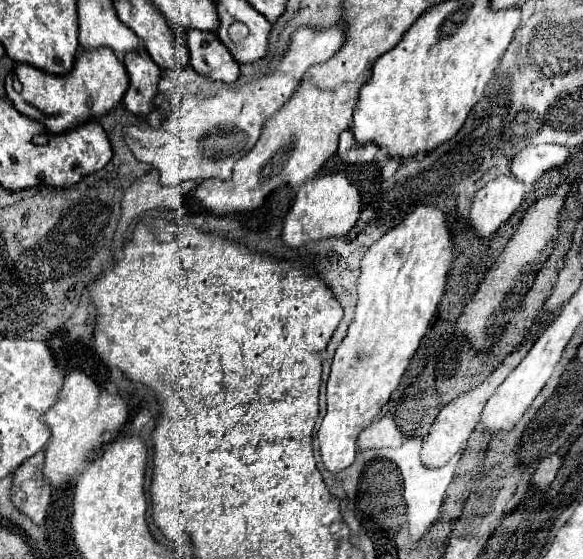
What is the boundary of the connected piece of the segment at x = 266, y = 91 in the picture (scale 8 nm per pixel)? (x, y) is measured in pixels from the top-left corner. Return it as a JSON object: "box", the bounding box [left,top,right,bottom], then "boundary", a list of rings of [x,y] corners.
{"box":[124,24,346,186],"boundary":[[[342,24],[326,30],[298,28],[290,36],[290,44],[282,60],[270,74],[254,78],[242,86],[208,88],[196,94],[174,94],[164,120],[158,126],[128,124],[124,126],[124,140],[140,162],[152,164],[158,170],[162,186],[174,186],[184,180],[230,180],[234,164],[246,156],[260,138],[264,120],[282,108],[312,64],[326,62],[342,48],[344,38],[346,34]]]}

